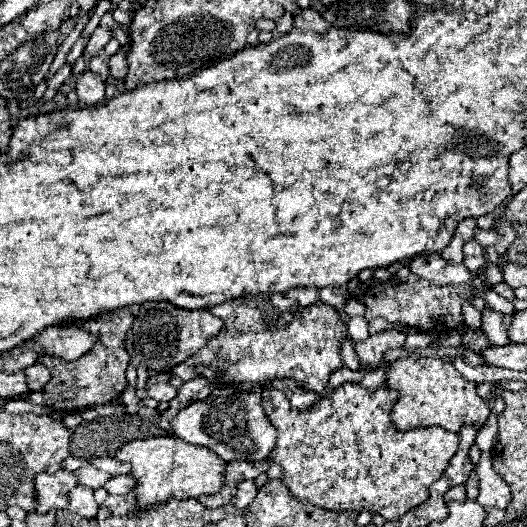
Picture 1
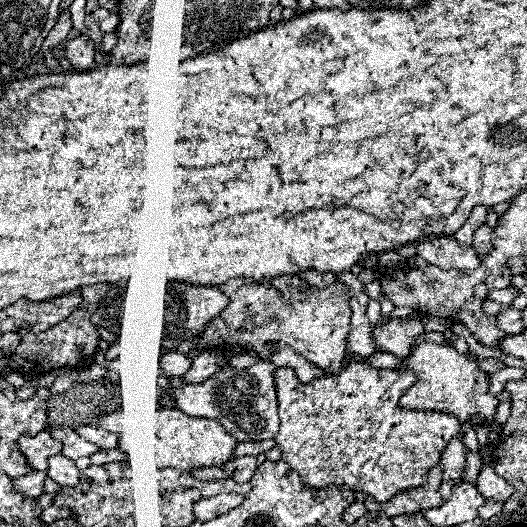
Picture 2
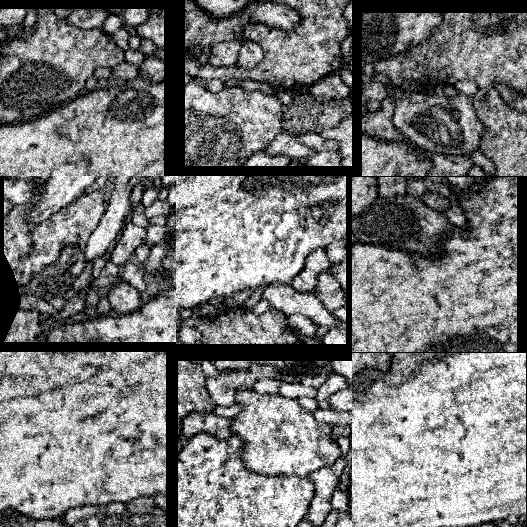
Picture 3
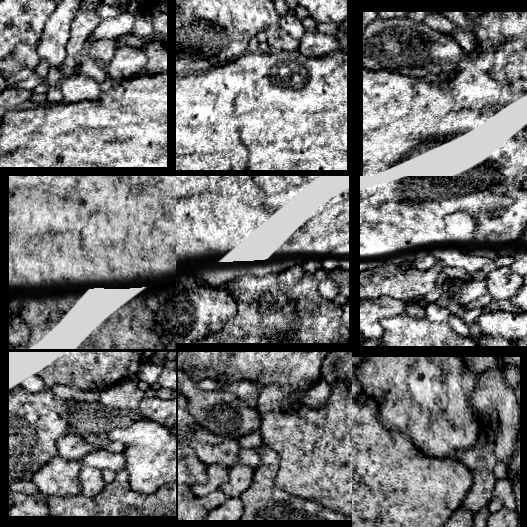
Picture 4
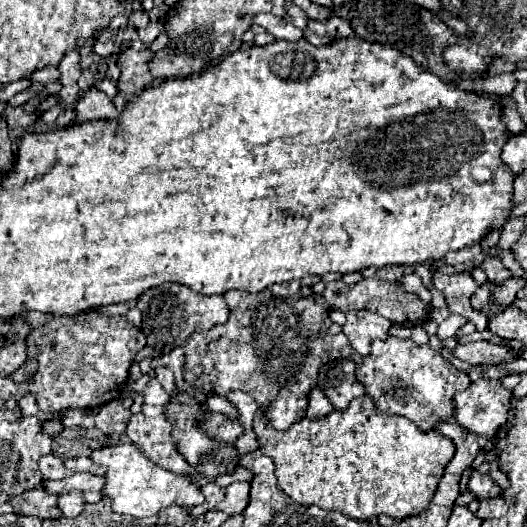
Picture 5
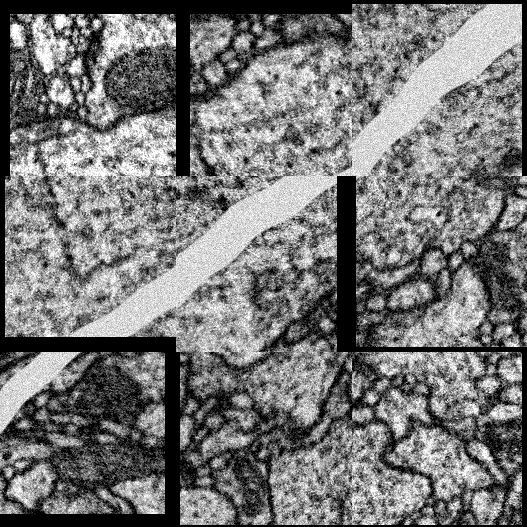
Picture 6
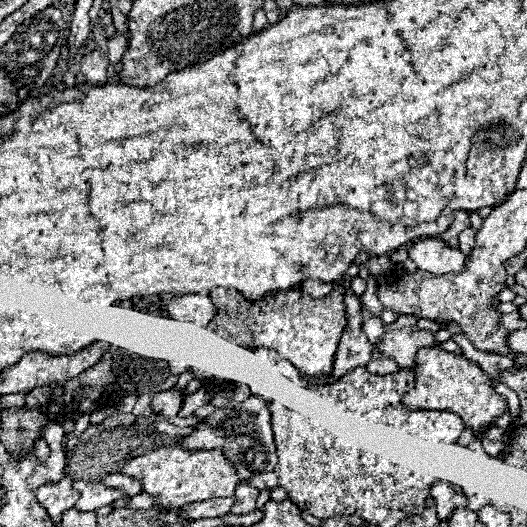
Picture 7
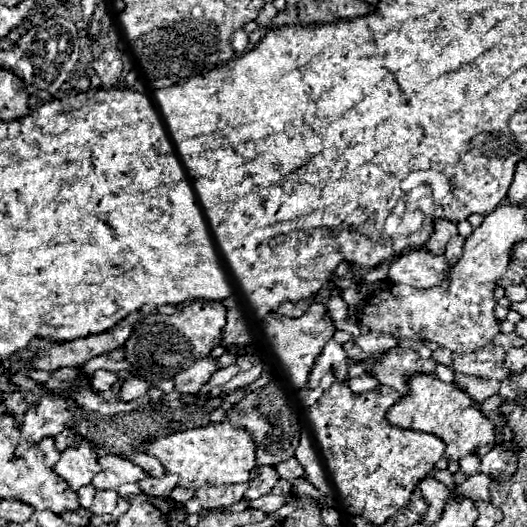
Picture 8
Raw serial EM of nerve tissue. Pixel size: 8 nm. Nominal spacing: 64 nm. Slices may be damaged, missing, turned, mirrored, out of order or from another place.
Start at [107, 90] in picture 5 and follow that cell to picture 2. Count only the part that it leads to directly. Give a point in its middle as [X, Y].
[78, 10]

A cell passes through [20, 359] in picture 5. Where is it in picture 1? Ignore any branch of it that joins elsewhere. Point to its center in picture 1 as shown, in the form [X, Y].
[6, 385]

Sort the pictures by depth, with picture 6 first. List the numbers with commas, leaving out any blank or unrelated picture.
6, 8, 7, 2, 1, 3, 4, 5

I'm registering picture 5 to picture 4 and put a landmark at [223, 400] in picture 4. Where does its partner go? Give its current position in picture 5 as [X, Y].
[216, 410]

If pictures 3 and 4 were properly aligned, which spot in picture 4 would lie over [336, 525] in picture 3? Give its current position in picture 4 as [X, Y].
[496, 514]

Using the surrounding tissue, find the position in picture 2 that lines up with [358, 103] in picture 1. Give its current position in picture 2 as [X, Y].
[377, 85]

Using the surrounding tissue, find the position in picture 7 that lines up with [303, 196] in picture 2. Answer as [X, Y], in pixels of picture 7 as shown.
[304, 197]

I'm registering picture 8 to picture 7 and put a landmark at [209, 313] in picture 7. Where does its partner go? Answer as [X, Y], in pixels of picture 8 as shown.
[226, 320]

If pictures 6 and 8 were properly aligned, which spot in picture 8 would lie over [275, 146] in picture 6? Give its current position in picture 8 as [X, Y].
[283, 112]

